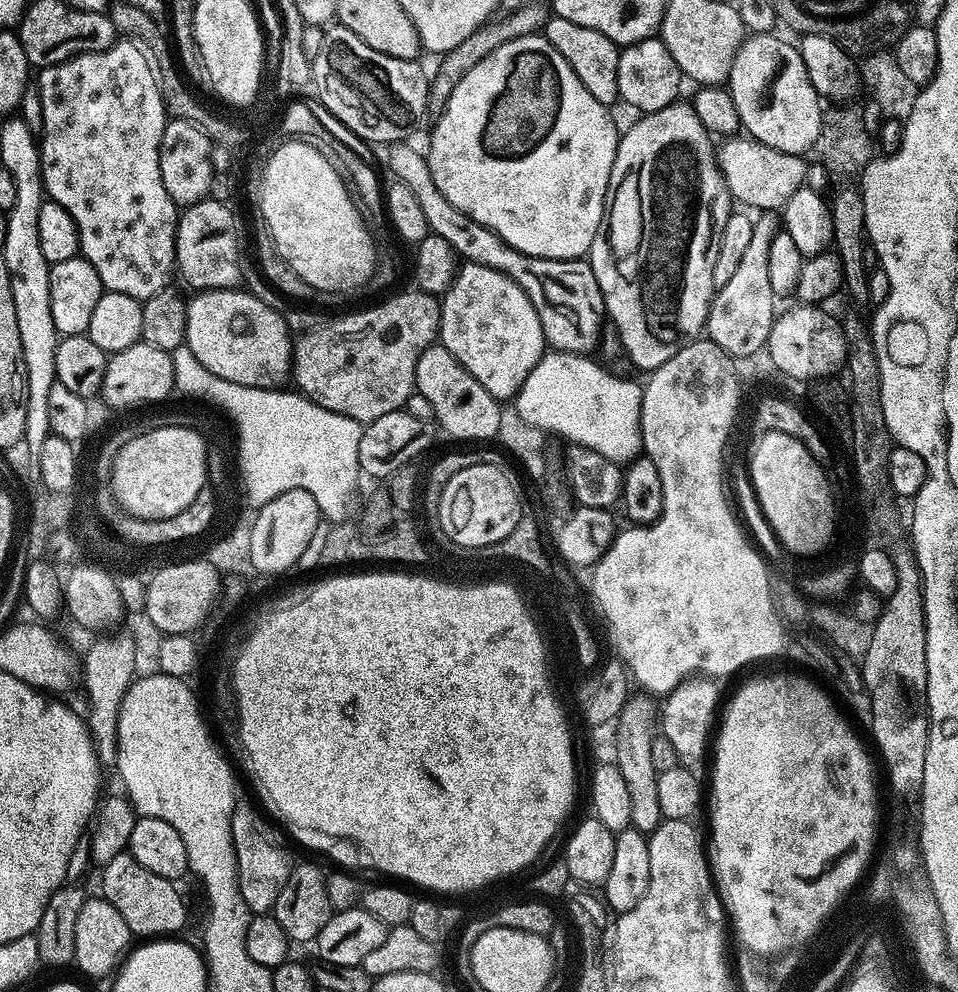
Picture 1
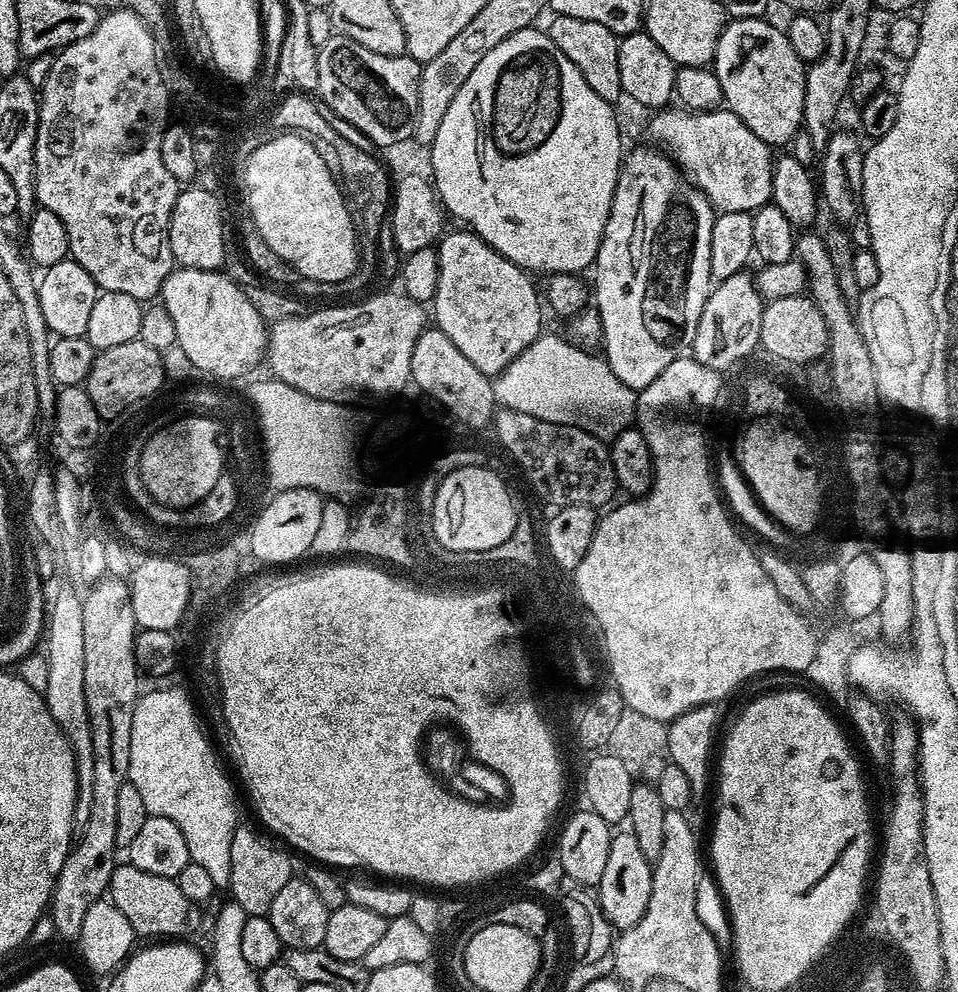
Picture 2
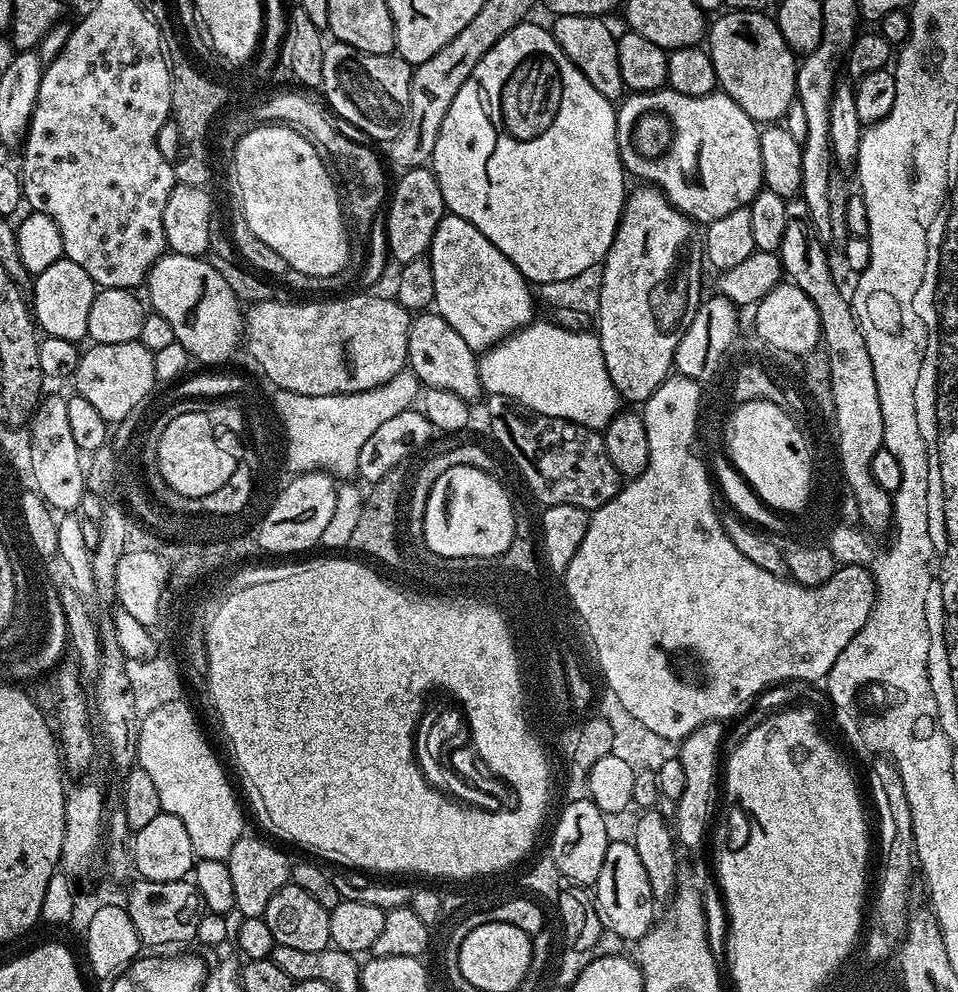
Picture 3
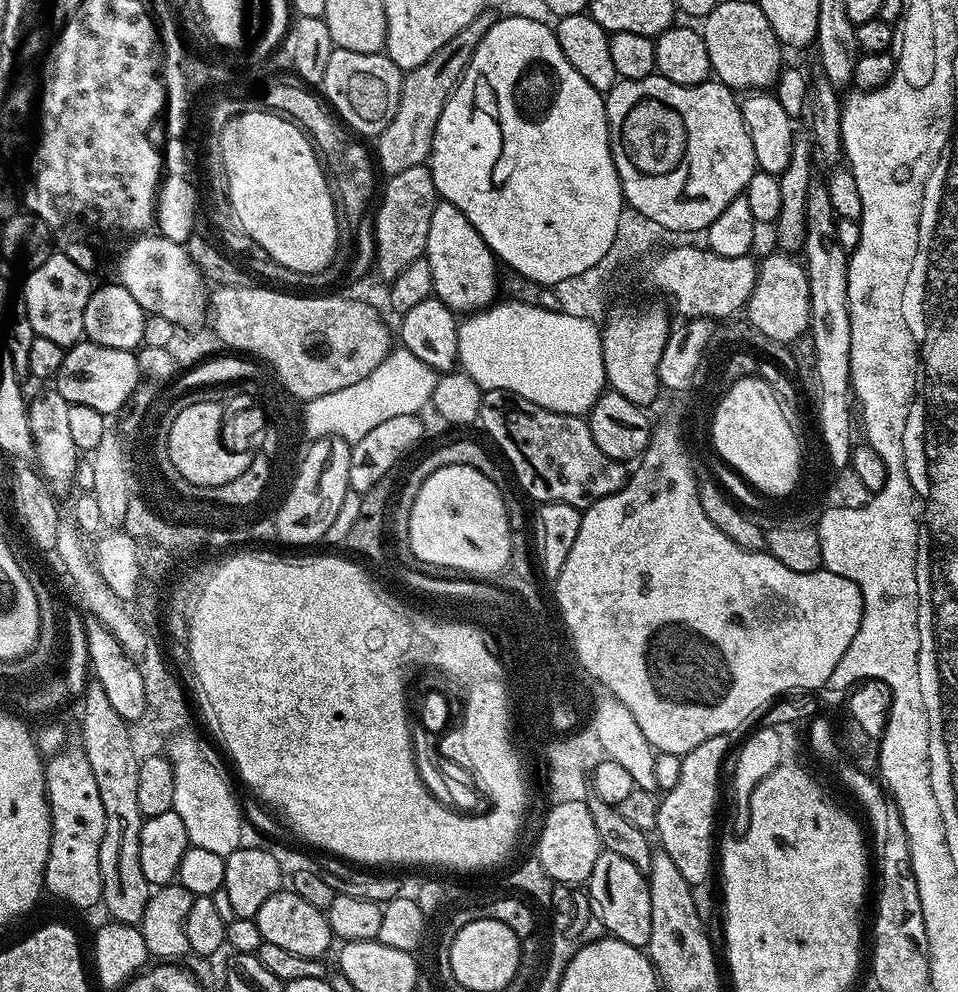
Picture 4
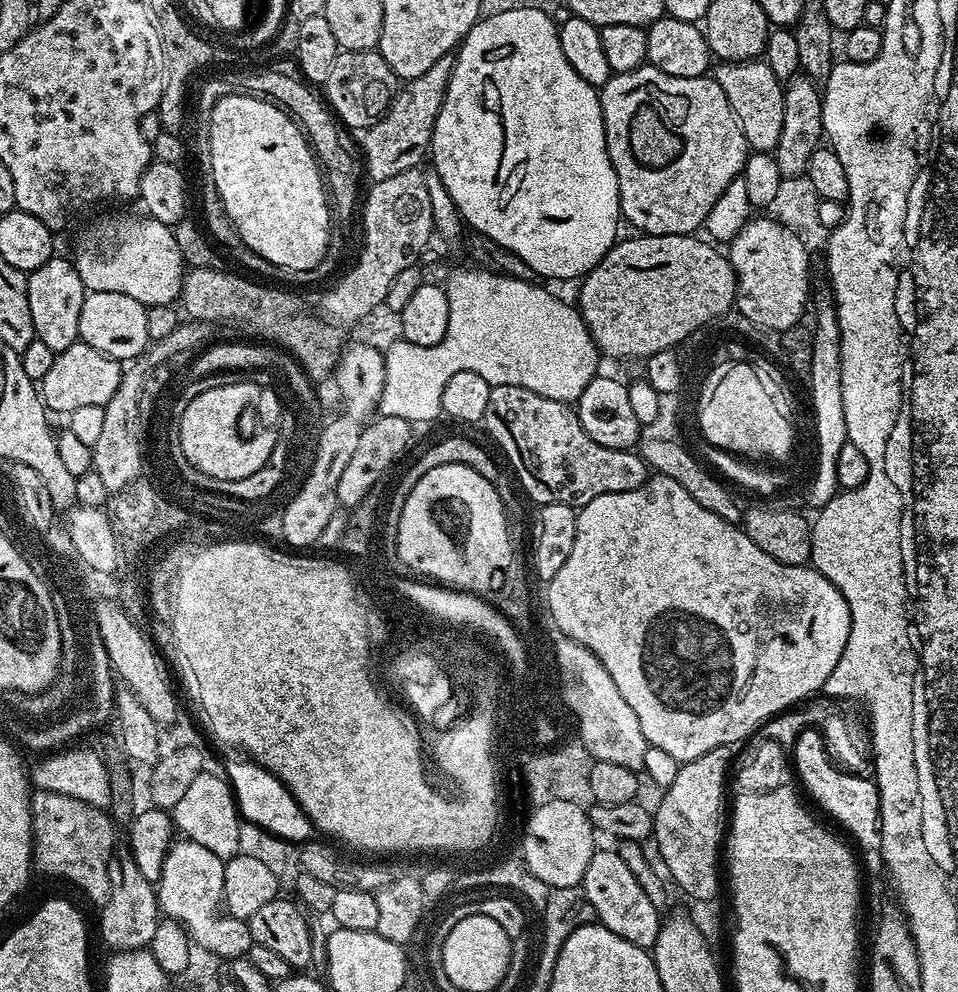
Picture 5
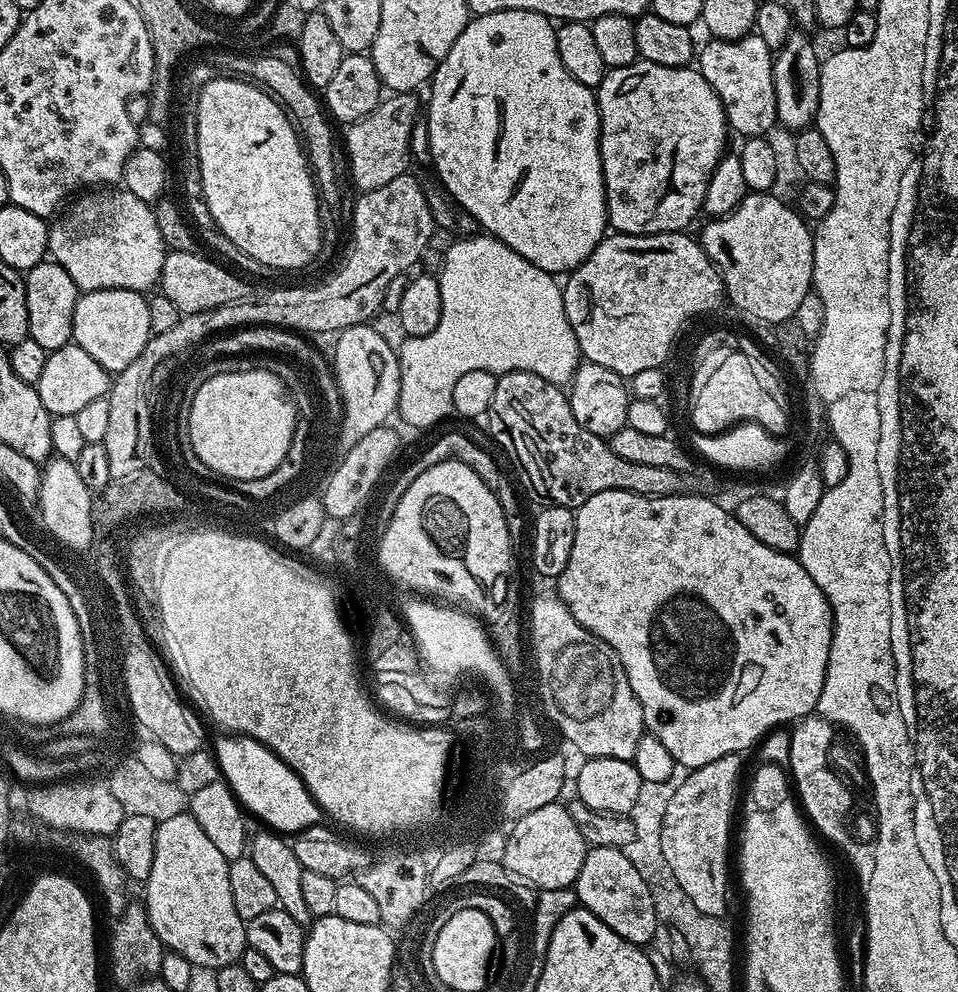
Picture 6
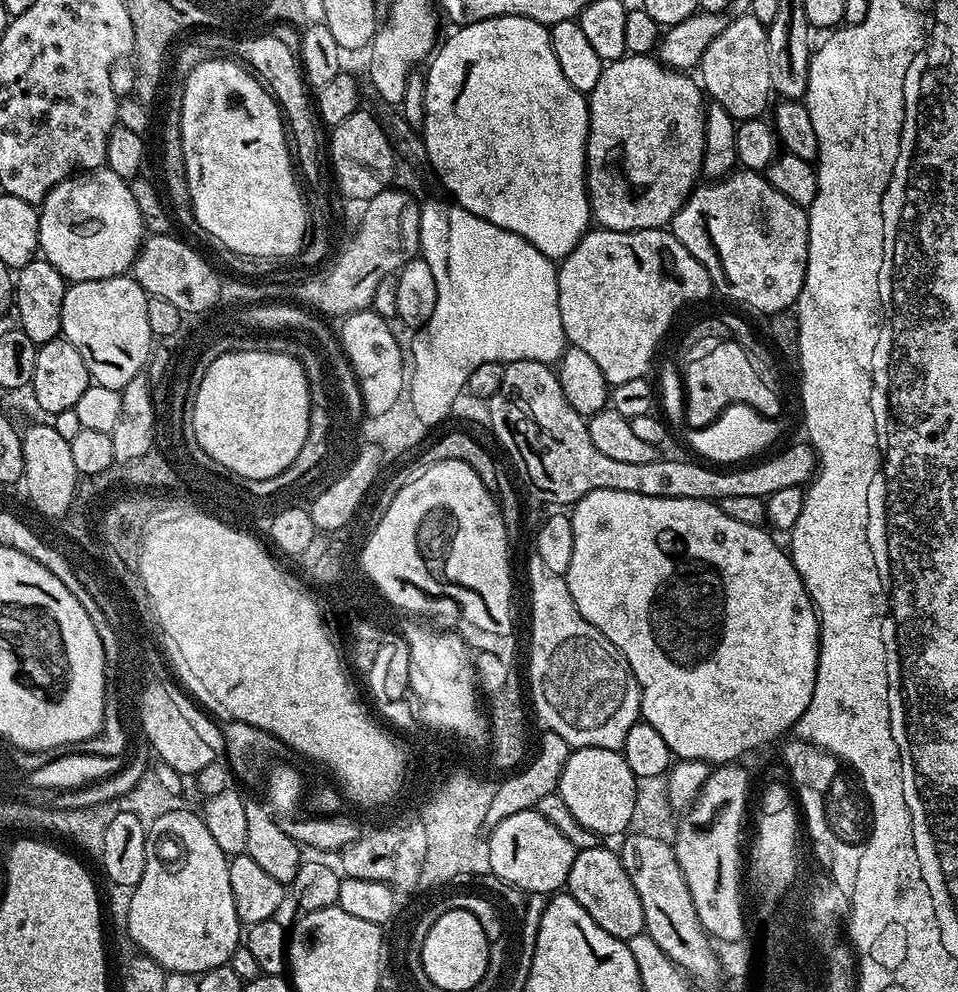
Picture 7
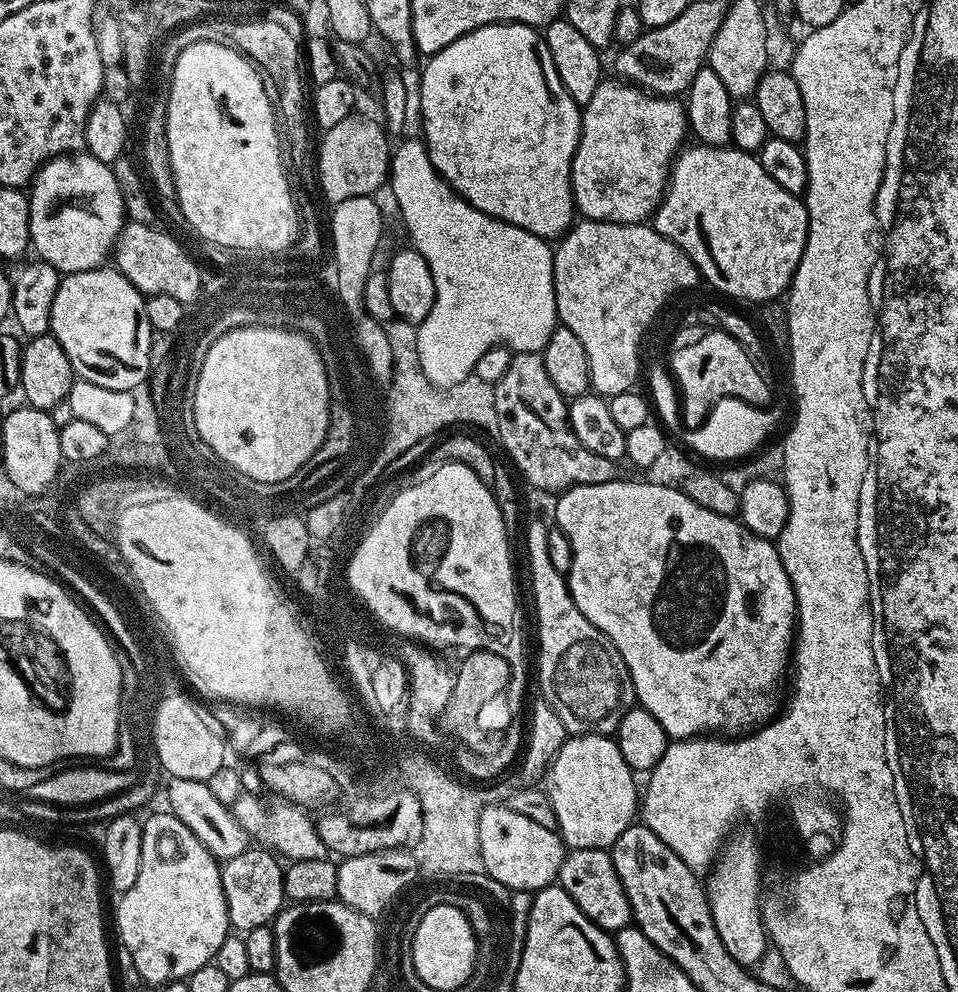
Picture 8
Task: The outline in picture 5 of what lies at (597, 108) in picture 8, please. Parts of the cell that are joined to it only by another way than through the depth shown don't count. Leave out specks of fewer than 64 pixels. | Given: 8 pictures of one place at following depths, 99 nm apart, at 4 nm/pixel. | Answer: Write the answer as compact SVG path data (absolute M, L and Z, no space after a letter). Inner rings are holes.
M645 66L629 72L613 74L604 83L604 87L599 89L599 94L604 115L604 144L608 147L608 157L614 166L614 174L618 178L620 211L623 219L627 223L629 220L636 227L633 229L637 233L650 236L686 236L695 233L710 214L710 206L718 202L722 190L726 190L726 186L730 186L730 182L743 173L744 163L750 155L748 143L742 134L742 126L738 126L734 118L734 110L730 110L730 102L726 102L726 94L722 94L722 86L718 86L718 82L708 74L698 78L674 78L670 74L662 74L662 70Z

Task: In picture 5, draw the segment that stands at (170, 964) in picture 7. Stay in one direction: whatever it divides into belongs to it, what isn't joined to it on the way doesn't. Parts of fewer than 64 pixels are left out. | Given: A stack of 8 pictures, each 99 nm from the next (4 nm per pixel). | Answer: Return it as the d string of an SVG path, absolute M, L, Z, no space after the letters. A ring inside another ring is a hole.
M187 838L177 839L166 854L166 862L162 864L162 874L155 885L157 902L161 913L177 924L186 925L186 931L193 944L204 946L213 951L221 960L233 960L239 956L247 957L252 949L252 935L247 923L235 920L225 914L212 900L200 900L192 908L192 917L188 920L188 876L213 876L219 878L224 874L224 861L206 846L198 846L198 842Z

